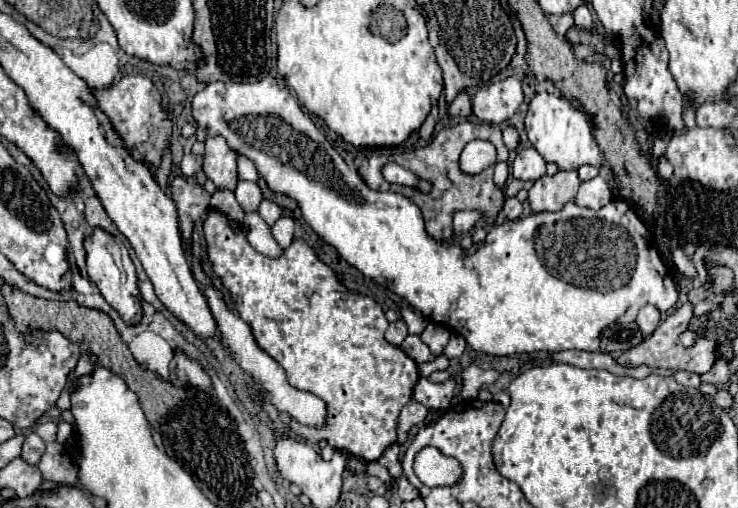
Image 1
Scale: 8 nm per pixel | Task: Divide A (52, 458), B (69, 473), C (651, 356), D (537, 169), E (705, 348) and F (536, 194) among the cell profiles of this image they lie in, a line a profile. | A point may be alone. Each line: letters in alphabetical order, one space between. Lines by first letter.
A B
C E
D
F

